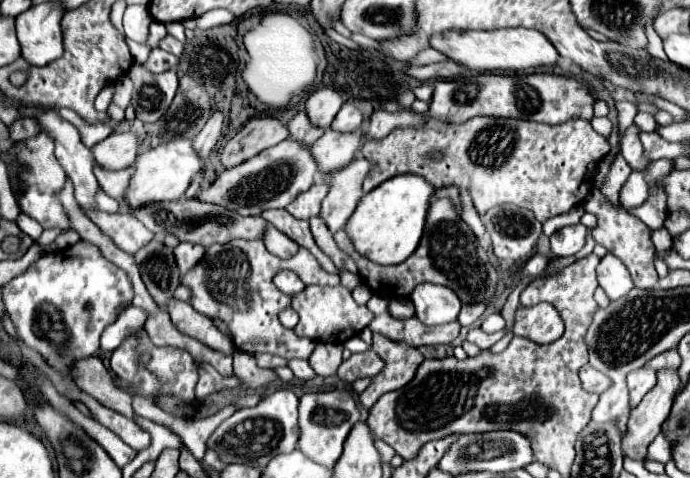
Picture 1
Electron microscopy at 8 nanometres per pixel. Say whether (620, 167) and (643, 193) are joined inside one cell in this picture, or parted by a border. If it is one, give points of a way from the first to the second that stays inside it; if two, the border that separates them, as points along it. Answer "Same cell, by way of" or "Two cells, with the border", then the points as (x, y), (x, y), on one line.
Two cells, with the border (619, 205), (619, 193), (621, 187), (628, 181), (628, 178), (631, 176), (631, 173), (633, 171)

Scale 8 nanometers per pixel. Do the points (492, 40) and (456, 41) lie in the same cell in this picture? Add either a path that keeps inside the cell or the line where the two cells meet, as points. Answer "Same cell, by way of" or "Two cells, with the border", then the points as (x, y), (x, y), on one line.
Same cell, by way of (474, 49)

